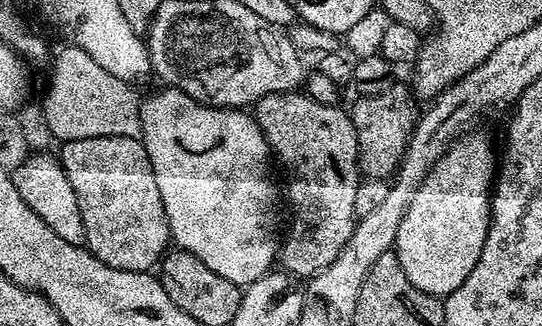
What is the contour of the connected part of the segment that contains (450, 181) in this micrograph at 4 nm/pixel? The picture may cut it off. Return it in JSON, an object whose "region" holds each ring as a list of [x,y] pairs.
{"region":[[[476,131],[459,137],[433,164],[394,234],[394,251],[402,270],[406,270],[406,278],[431,296],[446,297],[470,278],[488,237],[498,152]]]}

